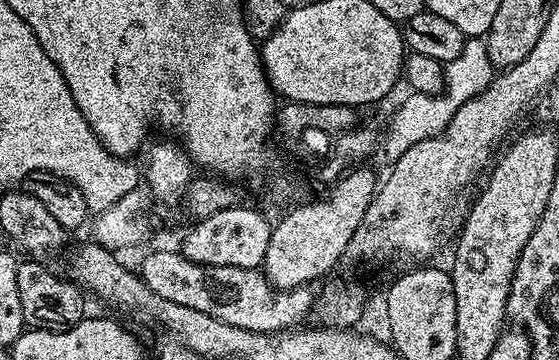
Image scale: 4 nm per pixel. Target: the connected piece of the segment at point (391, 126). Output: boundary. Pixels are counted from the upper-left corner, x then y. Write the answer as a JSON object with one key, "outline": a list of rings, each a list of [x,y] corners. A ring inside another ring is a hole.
{"outline":[[[467,39],[463,51],[460,52],[459,56],[456,56],[455,60],[445,65],[444,72],[445,88],[443,93],[439,95],[418,91],[409,93],[408,97],[395,110],[382,138],[382,154],[384,152],[387,161],[393,162],[399,159],[414,144],[441,134],[452,116],[463,104],[477,97],[490,86],[494,67],[491,64],[491,58],[488,56],[485,41],[483,39]]]}

